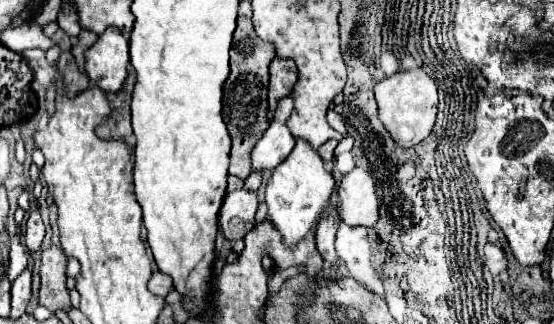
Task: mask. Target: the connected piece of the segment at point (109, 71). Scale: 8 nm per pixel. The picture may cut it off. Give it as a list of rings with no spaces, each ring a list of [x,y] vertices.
[[[117,27],[105,29],[85,51],[85,73],[105,93],[117,93],[127,77],[129,41]]]

